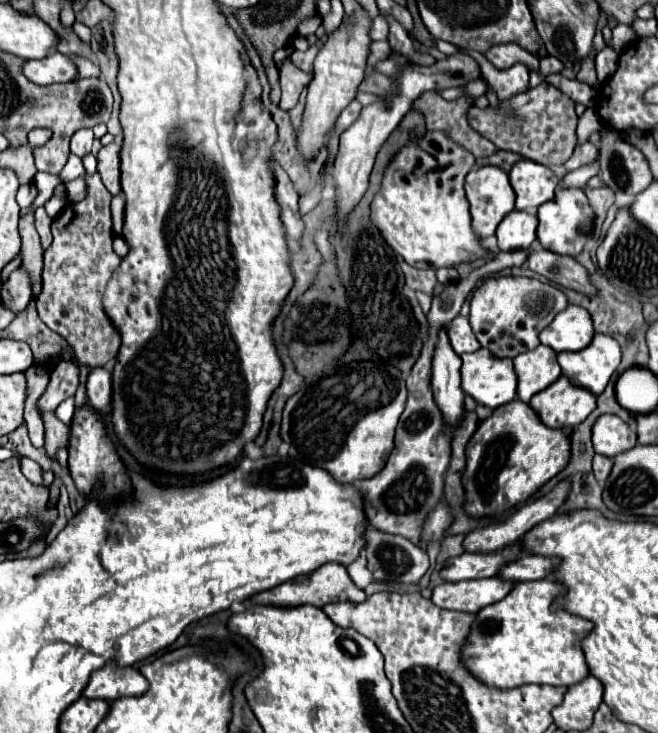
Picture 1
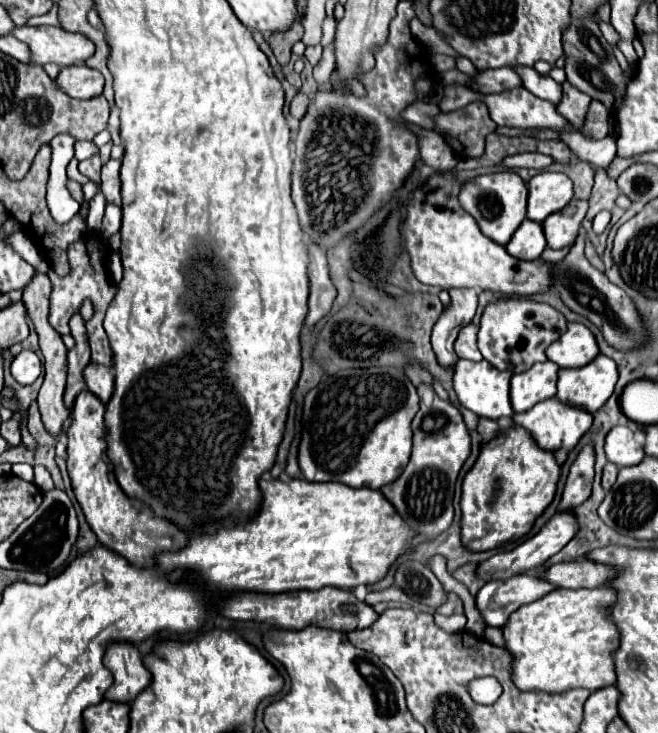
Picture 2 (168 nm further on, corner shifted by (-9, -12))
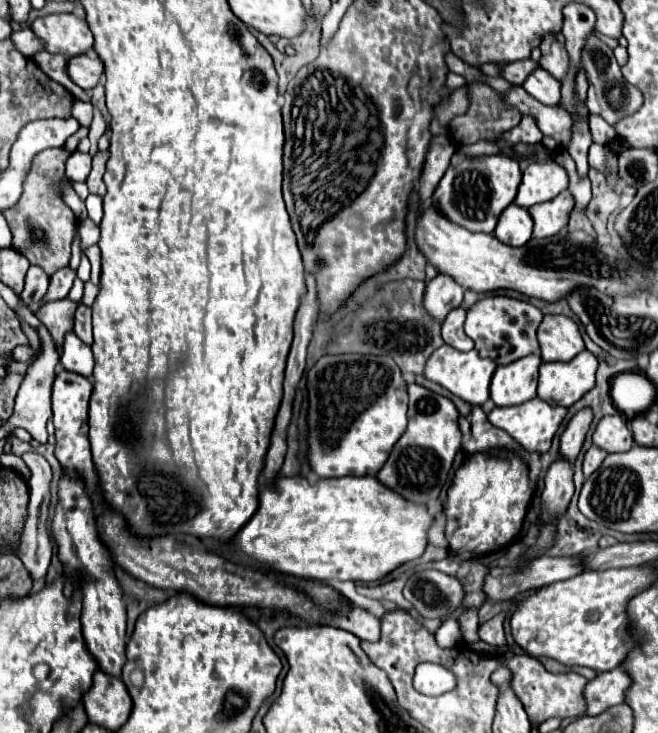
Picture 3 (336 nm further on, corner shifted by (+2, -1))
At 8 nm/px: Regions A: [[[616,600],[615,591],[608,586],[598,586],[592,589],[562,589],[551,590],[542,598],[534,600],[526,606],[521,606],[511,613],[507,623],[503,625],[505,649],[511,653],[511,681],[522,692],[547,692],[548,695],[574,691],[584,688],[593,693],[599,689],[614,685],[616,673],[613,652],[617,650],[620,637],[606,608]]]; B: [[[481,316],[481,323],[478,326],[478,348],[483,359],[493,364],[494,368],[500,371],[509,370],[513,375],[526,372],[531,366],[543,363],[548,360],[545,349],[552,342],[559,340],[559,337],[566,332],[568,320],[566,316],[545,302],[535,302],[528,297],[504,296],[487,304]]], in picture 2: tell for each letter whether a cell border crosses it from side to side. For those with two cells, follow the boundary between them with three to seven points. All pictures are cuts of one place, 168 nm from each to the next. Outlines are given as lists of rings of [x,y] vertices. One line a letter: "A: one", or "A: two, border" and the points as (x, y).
A: one
B: one

